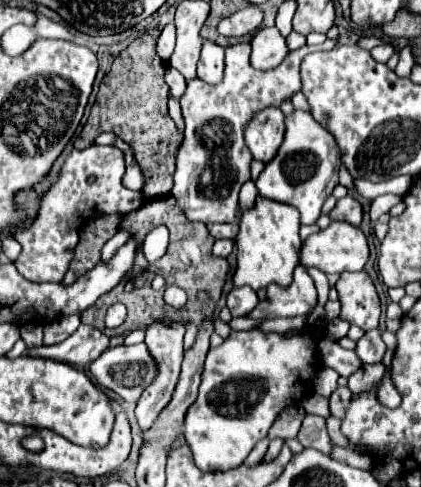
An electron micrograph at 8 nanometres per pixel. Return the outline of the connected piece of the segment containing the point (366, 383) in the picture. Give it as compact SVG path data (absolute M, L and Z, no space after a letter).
M384 365L380 367L362 367L360 371L356 371L356 375L348 377L348 389L352 391L352 395L360 395L360 393L368 393L372 389L378 387L378 383L384 377Z

